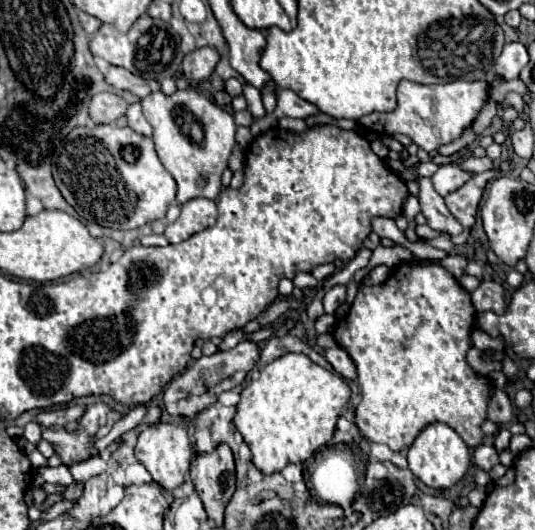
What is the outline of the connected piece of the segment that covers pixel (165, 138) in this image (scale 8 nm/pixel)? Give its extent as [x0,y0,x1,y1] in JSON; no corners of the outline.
[141,88,235,204]

